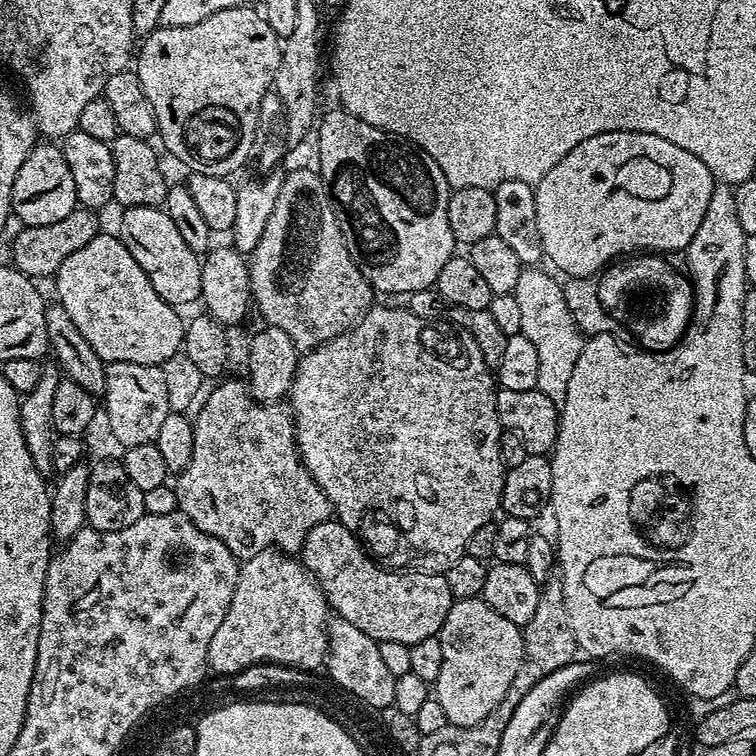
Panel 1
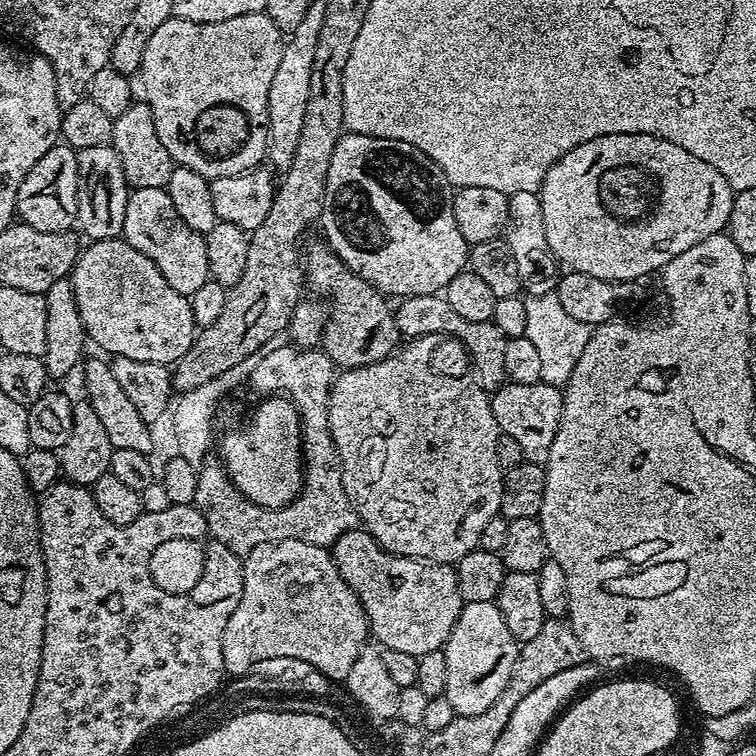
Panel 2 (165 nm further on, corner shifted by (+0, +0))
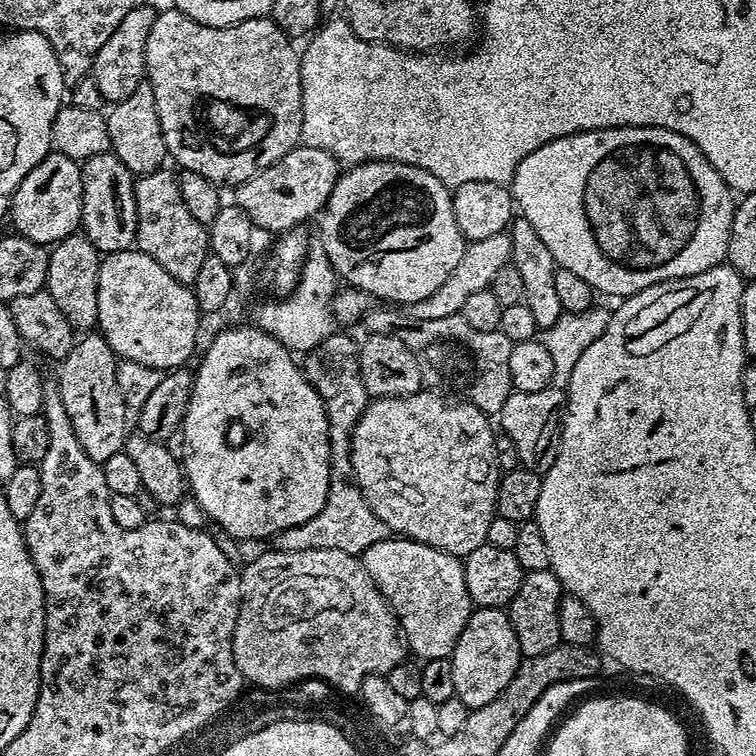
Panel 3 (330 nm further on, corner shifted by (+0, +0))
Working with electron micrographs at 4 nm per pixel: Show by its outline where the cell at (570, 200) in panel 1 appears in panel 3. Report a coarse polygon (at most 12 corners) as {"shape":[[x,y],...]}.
{"shape":[[599,128],[510,187],[557,265],[627,298],[725,263],[682,134]]}

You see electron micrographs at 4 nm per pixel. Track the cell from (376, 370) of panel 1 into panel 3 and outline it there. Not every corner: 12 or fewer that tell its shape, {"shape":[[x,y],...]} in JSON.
{"shape":[[382,396],[350,437],[389,529],[463,558],[487,541],[489,417]]}

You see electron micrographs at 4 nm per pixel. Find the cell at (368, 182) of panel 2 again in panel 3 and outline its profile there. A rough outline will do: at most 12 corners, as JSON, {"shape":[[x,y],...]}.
{"shape":[[397,160],[341,171],[319,247],[345,285],[430,298],[466,247],[450,189]]}

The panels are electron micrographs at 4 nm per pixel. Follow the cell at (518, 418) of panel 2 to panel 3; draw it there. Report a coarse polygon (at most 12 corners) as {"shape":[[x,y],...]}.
{"shape":[[513,390],[498,414],[523,467],[560,452],[567,391]]}

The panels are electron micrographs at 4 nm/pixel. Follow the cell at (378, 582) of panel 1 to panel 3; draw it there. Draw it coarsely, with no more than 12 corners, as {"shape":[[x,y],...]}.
{"shape":[[411,538],[374,542],[364,569],[408,580],[411,655],[451,657],[474,611],[463,563]]}

